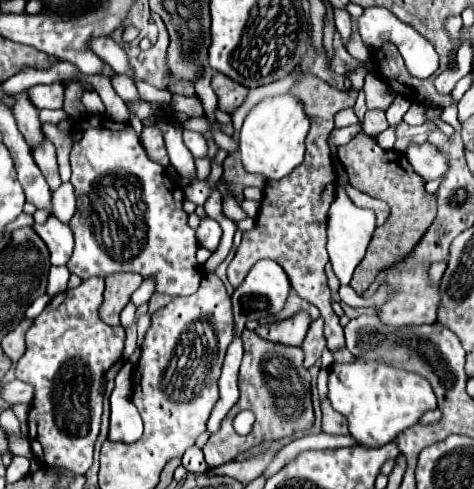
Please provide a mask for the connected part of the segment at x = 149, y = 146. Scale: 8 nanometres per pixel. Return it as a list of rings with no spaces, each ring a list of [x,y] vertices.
[[[144,127],[142,131],[142,145],[148,151],[148,157],[156,163],[160,163],[162,167],[170,165],[168,151],[162,139],[162,131],[158,131],[158,127]]]

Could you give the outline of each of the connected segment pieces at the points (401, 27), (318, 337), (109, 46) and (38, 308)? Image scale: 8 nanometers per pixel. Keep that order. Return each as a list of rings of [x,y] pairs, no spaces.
[[[372,7],[372,9],[366,9],[364,15],[360,19],[356,19],[356,21],[358,21],[360,37],[362,37],[362,41],[364,41],[364,45],[368,49],[378,49],[378,47],[382,47],[382,43],[394,43],[398,47],[398,51],[402,53],[402,57],[406,59],[406,69],[408,69],[410,75],[414,75],[414,77],[430,77],[430,75],[436,73],[438,55],[432,53],[430,41],[424,39],[414,27],[406,25],[396,15],[392,15],[390,11]]]
[[[316,319],[310,323],[310,329],[308,329],[308,335],[302,343],[302,349],[306,353],[306,359],[304,359],[304,365],[306,367],[312,367],[318,359],[320,359],[320,353],[326,349],[326,339],[324,339],[324,321],[322,319]]]
[[[106,37],[106,39],[90,39],[90,45],[92,45],[92,51],[102,61],[106,61],[116,73],[124,73],[124,75],[134,77],[134,71],[128,65],[128,57],[126,57],[124,49],[114,39],[110,39],[110,37]]]
[[[42,295],[42,297],[38,297],[30,307],[28,307],[28,311],[26,311],[26,317],[28,319],[34,319],[34,317],[38,317],[40,313],[42,313],[42,309],[48,305],[48,301],[50,301],[50,297],[48,295]]]

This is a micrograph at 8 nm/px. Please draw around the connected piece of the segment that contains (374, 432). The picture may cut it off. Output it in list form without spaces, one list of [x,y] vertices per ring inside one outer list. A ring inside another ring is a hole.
[[[356,359],[354,363],[334,363],[330,367],[328,389],[332,407],[348,419],[350,435],[364,447],[390,443],[398,433],[416,425],[426,411],[436,409],[436,395],[426,379],[378,361]]]

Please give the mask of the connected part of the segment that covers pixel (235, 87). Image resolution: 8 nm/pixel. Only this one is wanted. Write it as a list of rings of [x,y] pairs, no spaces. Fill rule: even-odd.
[[[214,75],[212,77],[212,89],[218,95],[218,107],[226,113],[232,113],[240,103],[244,103],[248,89],[240,83],[234,83],[232,79],[226,79],[226,75]]]

